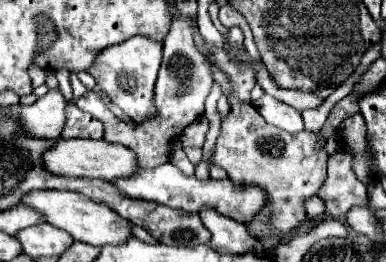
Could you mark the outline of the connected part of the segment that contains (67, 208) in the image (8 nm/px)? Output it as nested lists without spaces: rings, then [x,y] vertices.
[[[32,190],[22,196],[22,204],[36,210],[48,224],[58,226],[66,230],[74,240],[92,244],[92,246],[104,246],[104,244],[120,244],[124,238],[132,236],[130,222],[122,216],[118,216],[114,210],[110,210],[106,204],[94,202],[82,194],[76,192],[64,192],[64,190]]]

